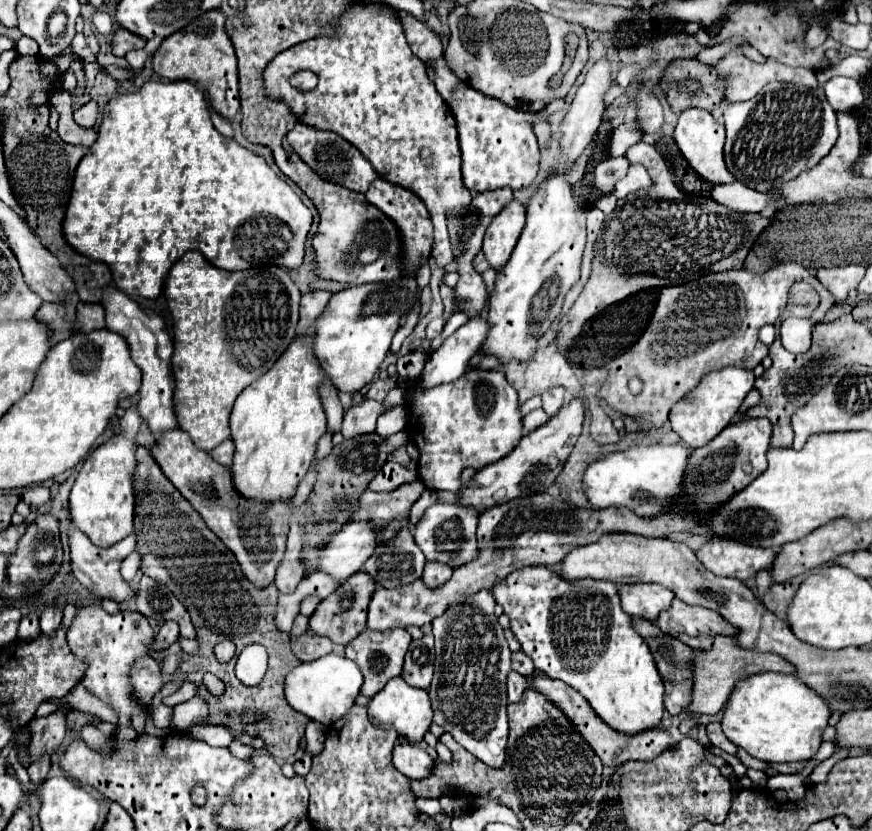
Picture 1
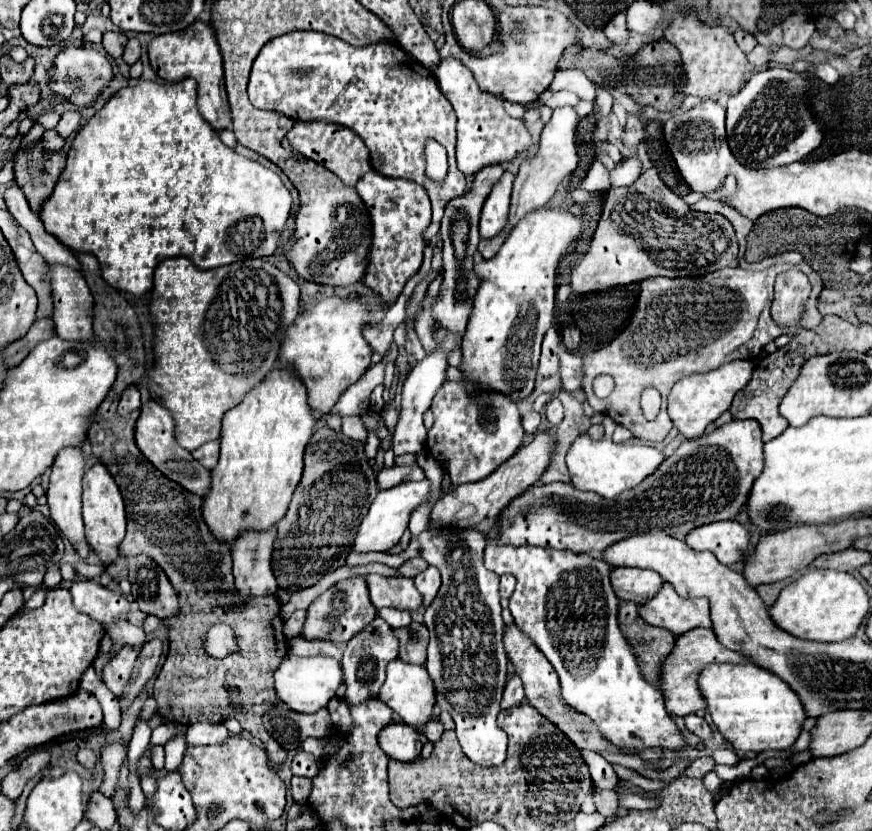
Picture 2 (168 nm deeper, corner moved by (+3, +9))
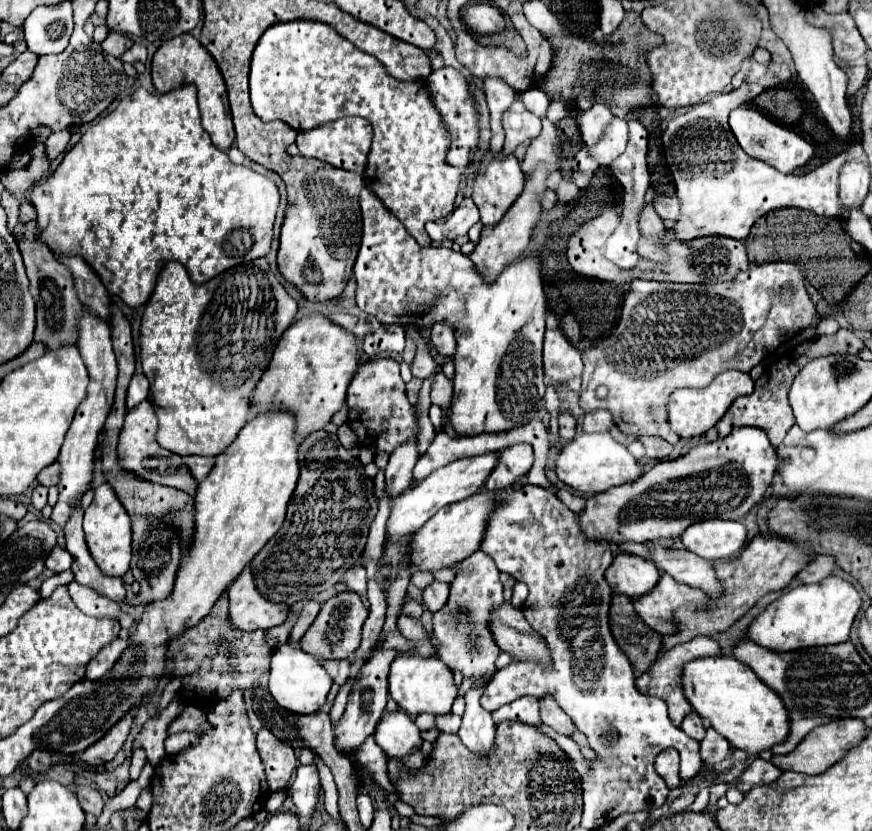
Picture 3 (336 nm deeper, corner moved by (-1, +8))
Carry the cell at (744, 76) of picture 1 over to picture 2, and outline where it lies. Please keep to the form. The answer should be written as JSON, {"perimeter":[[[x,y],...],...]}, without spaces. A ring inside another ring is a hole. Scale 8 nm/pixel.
{"perimeter":[[[675,16],[675,20],[667,26],[665,30],[665,40],[669,40],[671,44],[675,44],[681,52],[681,58],[683,58],[683,68],[685,68],[685,74],[687,74],[687,82],[685,82],[685,88],[683,92],[689,94],[689,96],[699,96],[699,98],[711,98],[715,94],[737,94],[745,82],[757,72],[749,60],[747,60],[747,54],[737,46],[733,34],[725,28],[709,28],[705,26],[703,22],[699,22],[697,18],[693,16]]]}

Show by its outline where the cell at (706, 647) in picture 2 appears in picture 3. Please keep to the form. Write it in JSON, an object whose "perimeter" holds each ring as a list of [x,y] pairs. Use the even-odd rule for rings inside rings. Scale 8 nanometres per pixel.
{"perimeter":[[[695,637],[695,639],[691,639],[691,641],[683,643],[683,645],[677,645],[677,647],[673,647],[673,649],[663,651],[663,655],[649,667],[649,671],[641,673],[641,675],[635,679],[635,687],[637,687],[641,693],[645,693],[645,695],[661,697],[661,699],[667,703],[667,707],[669,707],[669,719],[671,719],[675,725],[679,725],[681,719],[693,711],[693,709],[689,707],[689,701],[683,697],[683,691],[681,691],[681,671],[683,671],[683,665],[685,665],[687,661],[697,659],[697,657],[707,657],[707,655],[717,655],[717,653],[721,653],[721,651],[719,651],[719,645],[717,645],[715,639],[711,639],[711,637]]]}

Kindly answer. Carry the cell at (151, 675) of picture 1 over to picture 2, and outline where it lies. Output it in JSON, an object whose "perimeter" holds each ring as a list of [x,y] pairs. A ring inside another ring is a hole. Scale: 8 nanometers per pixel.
{"perimeter":[[[123,646],[103,668],[103,682],[117,698],[123,698],[123,690],[131,682],[131,674],[137,658],[139,658],[139,652],[135,648]]]}

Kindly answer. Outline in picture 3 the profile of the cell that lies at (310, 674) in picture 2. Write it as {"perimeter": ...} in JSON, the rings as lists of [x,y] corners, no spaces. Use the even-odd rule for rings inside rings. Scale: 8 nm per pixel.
{"perimeter":[[[285,643],[275,649],[271,657],[271,671],[269,671],[269,693],[283,709],[297,715],[317,713],[325,703],[331,685],[333,681],[323,671],[323,665],[315,657],[303,653],[299,647],[291,643]]]}

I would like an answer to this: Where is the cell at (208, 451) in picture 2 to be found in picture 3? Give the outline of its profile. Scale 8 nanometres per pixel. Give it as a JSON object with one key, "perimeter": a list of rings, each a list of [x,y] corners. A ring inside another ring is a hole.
{"perimeter":[[[193,455],[193,457],[185,457],[183,463],[189,469],[189,473],[195,477],[195,481],[199,483],[199,481],[203,481],[209,475],[209,471],[211,471],[211,467],[215,463],[215,457],[199,457],[199,455]]]}

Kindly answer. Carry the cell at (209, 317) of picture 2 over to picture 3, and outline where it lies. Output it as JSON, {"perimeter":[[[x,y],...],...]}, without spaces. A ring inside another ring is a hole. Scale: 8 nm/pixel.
{"perimeter":[[[263,257],[203,285],[195,285],[181,263],[169,261],[145,305],[139,337],[139,357],[151,381],[151,403],[159,419],[157,443],[183,457],[225,453],[249,421],[251,391],[295,313],[295,299],[287,295]]]}

